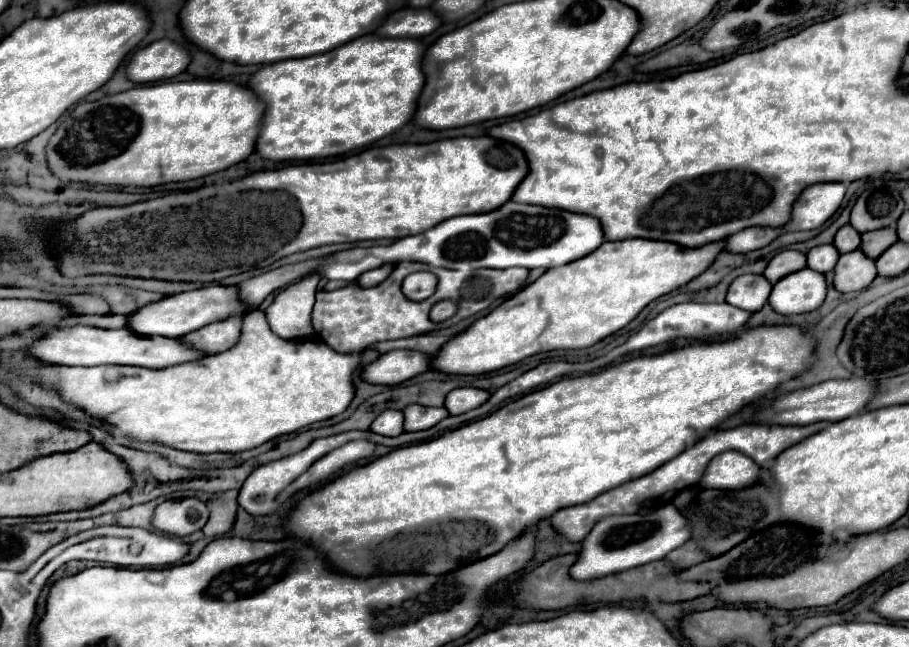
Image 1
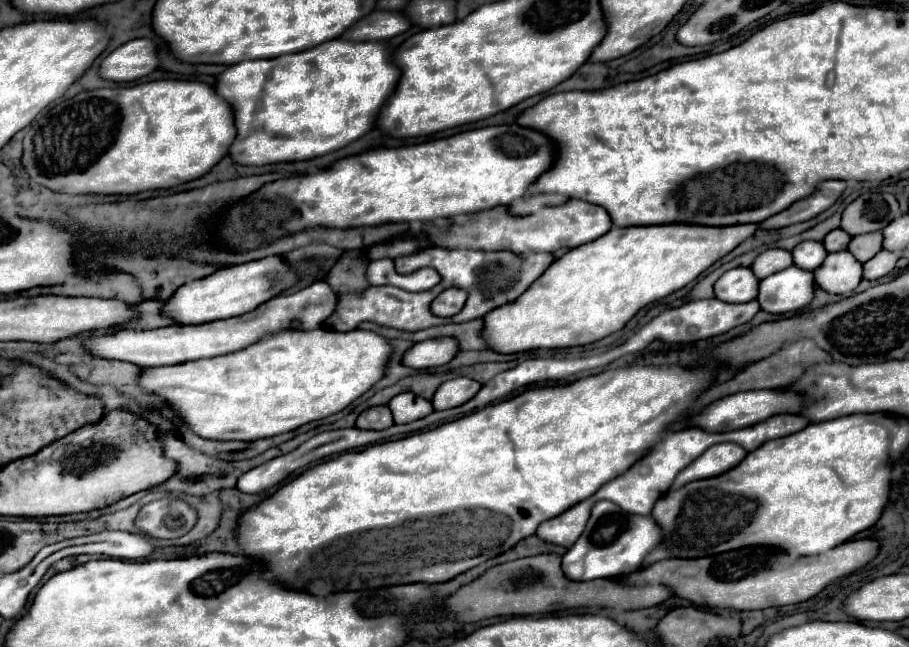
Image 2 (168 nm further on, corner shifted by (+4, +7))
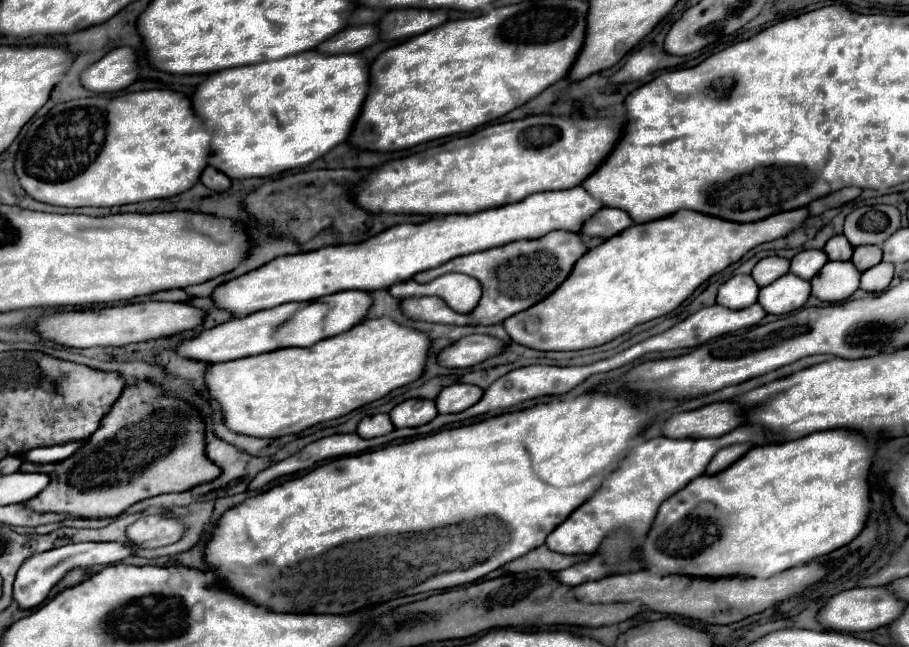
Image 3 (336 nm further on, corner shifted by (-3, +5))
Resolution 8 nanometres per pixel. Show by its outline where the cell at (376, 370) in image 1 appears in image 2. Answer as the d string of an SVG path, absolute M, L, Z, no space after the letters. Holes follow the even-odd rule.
M434 338L434 340L424 340L414 344L404 354L402 362L404 366L424 370L424 368L448 364L458 352L460 352L460 344L456 338Z

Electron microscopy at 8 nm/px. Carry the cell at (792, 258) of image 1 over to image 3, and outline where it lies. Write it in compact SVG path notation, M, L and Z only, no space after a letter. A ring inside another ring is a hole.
M767 256L767 258L763 258L763 260L757 262L757 266L753 268L751 276L763 288L763 286L775 282L779 276L785 276L787 272L789 272L789 260L787 258Z

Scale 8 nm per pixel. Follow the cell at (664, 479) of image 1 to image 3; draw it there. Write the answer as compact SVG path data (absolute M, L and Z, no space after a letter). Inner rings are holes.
M739 426L733 432L721 436L721 438L667 438L659 436L653 440L647 440L643 444L637 444L627 452L627 460L607 476L603 482L603 488L595 492L585 504L581 504L561 526L557 526L547 536L547 548L561 552L561 554L591 554L599 546L599 540L615 528L631 528L631 534L635 534L635 546L641 544L641 540L647 536L657 510L663 500L667 500L671 494L685 488L693 478L701 476L709 460L715 456L717 450L731 446L731 444L743 444L751 442L753 446L773 444L777 442L777 436L763 426Z

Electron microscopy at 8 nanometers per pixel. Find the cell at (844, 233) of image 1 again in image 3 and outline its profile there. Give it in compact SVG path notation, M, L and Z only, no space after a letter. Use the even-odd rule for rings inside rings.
M839 234L839 236L833 236L827 244L825 244L825 254L829 256L829 260L851 260L851 254L853 254L853 246L849 244L849 240Z

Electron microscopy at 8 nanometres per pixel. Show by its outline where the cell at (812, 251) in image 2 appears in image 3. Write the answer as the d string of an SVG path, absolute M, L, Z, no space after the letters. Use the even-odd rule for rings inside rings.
M801 250L793 260L791 260L791 272L811 280L819 268L823 268L823 264L827 264L827 254L823 250Z

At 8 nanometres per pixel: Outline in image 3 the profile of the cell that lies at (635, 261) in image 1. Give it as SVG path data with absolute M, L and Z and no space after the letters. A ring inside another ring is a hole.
M797 208L795 212L779 212L779 216L769 216L767 220L759 220L755 224L731 224L727 220L719 220L707 214L697 214L691 210L675 212L669 218L633 224L625 228L621 234L605 240L603 244L585 252L579 262L573 266L571 276L545 300L535 306L509 316L503 326L513 342L535 348L535 350L583 350L601 346L611 342L613 338L629 332L633 326L663 316L675 310L685 298L689 298L709 276L725 270L729 264L741 260L751 248L777 240L791 230L799 228L807 220L807 208Z

